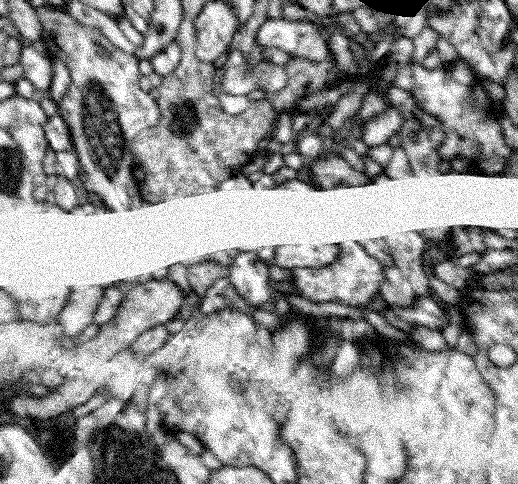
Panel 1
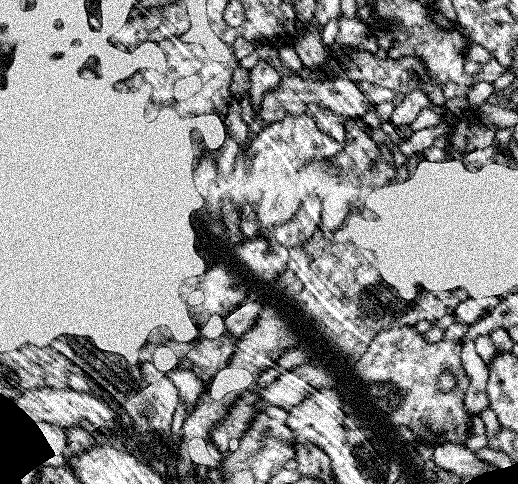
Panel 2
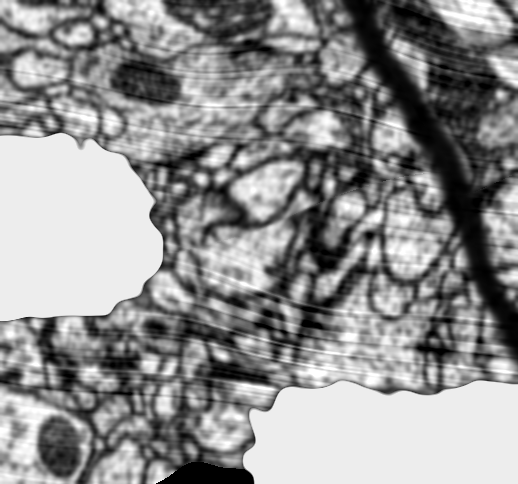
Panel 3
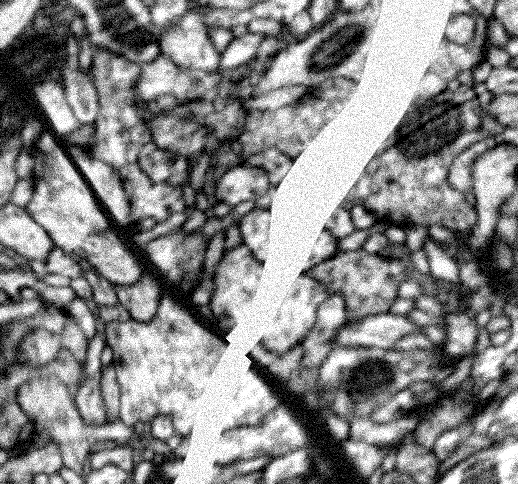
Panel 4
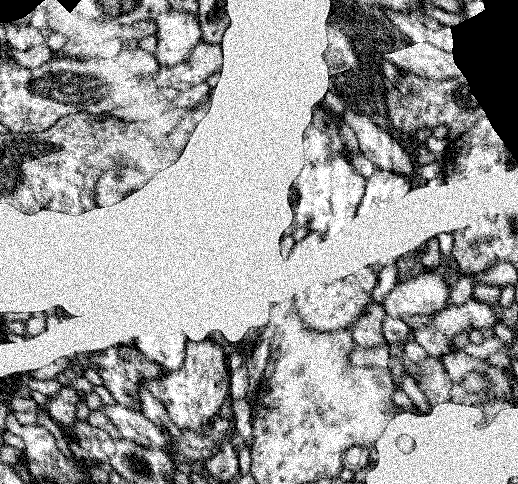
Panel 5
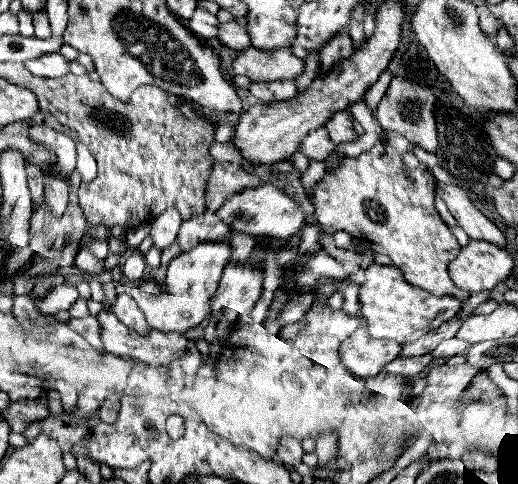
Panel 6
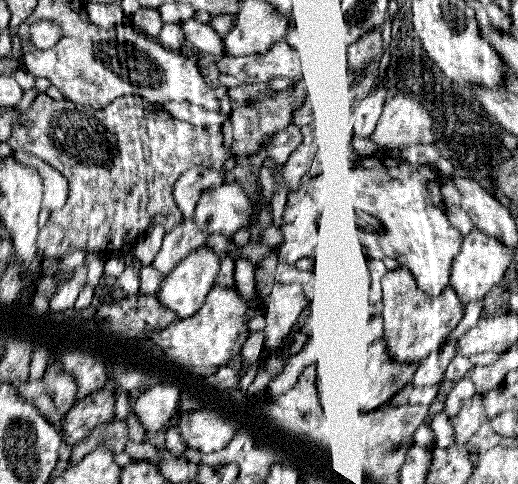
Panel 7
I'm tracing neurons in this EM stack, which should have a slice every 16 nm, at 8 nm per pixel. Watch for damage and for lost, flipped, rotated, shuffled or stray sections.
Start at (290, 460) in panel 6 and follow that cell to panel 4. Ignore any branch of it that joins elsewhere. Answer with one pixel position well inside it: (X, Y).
(163, 429)

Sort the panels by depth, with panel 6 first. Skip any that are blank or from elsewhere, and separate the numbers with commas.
6, 1, 2, 3, 5, 7, 4

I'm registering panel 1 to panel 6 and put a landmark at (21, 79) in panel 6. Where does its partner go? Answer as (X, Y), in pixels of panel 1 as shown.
(189, 44)

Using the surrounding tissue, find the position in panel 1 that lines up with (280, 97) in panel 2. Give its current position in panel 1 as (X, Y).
(407, 292)

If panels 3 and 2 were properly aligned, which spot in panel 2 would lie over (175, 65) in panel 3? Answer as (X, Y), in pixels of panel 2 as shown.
(367, 335)

